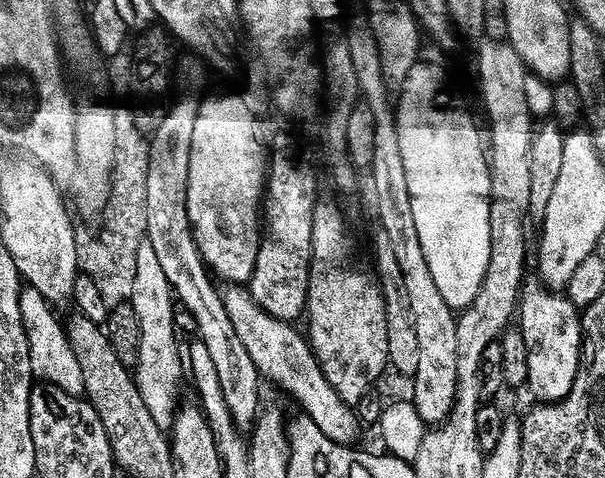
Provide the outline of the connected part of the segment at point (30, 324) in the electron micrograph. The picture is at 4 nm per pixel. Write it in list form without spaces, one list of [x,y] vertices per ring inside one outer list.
[[[25,285],[20,291],[18,308],[22,312],[22,328],[26,332],[26,348],[30,352],[30,368],[33,379],[41,383],[62,388],[62,392],[80,396],[84,394],[82,384],[82,368],[74,356],[74,348],[70,348],[67,329],[56,319],[51,303],[35,288]]]

